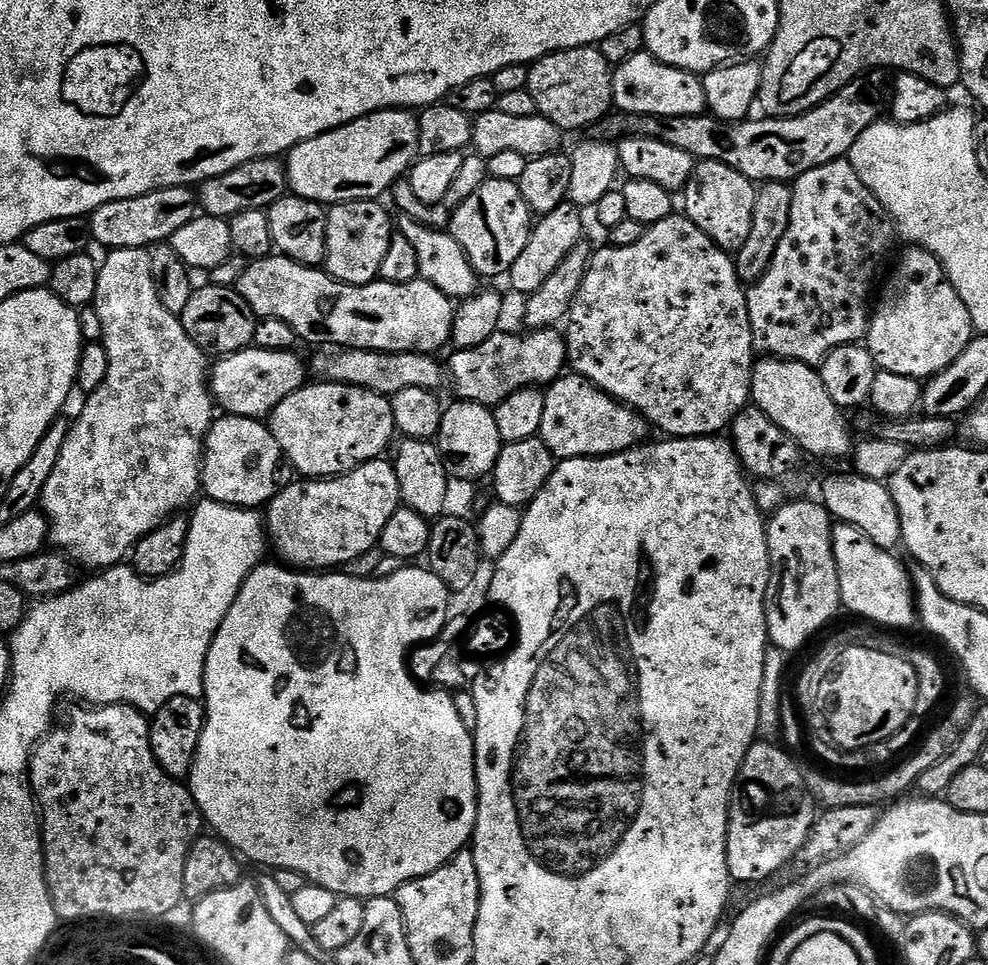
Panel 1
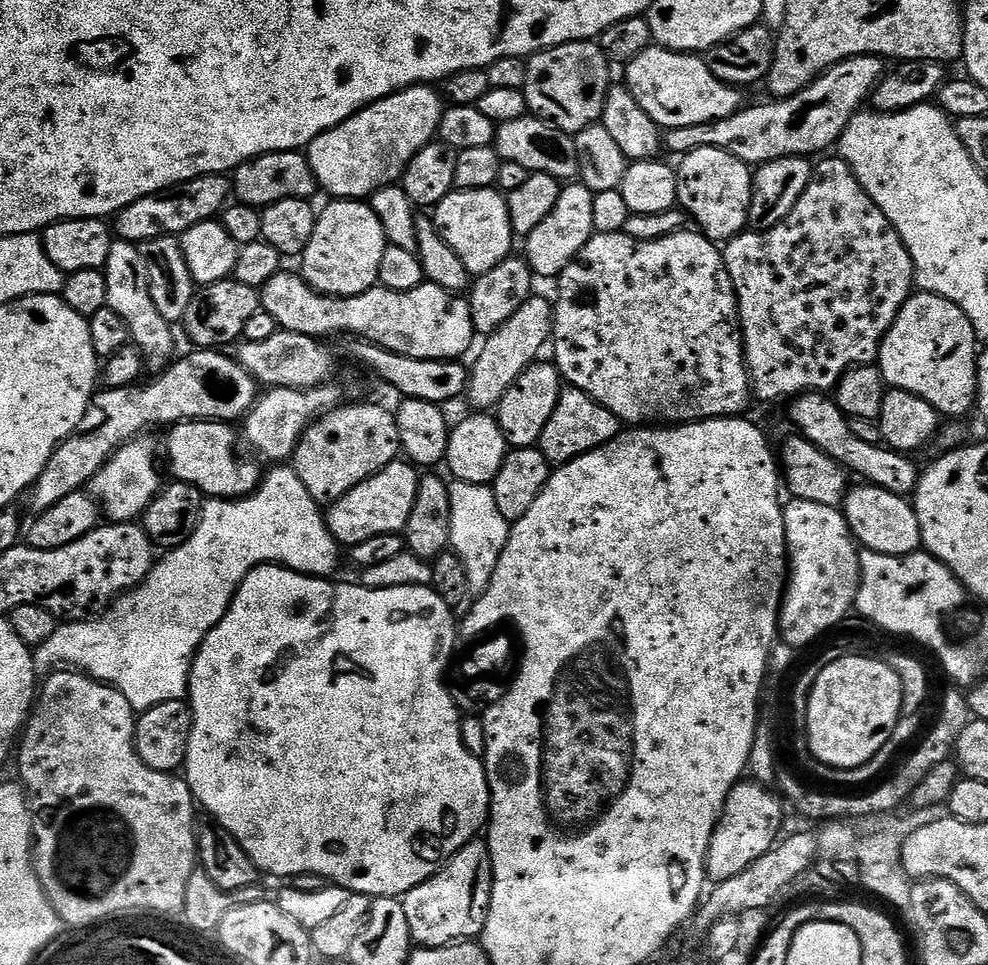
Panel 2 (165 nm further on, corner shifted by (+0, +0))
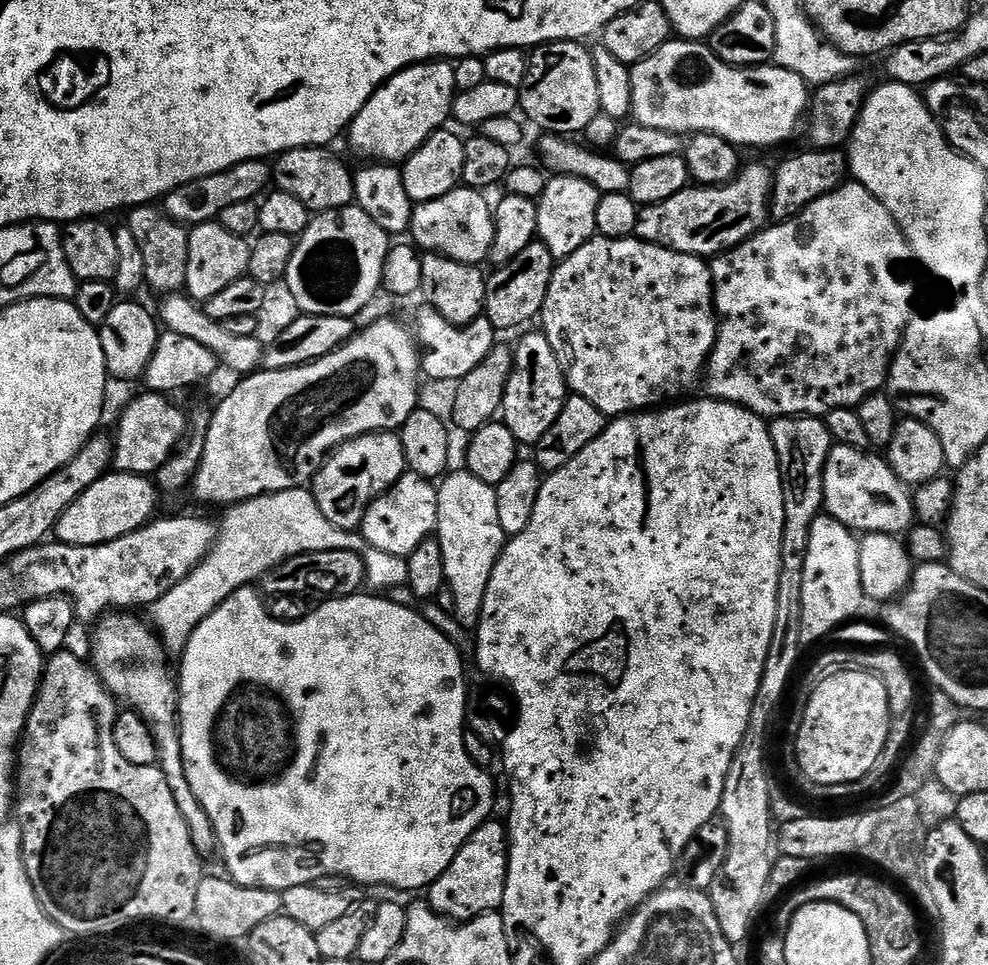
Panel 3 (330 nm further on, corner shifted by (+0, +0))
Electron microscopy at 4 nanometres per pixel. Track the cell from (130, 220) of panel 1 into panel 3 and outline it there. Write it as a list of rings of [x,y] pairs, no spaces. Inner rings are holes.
[[[247,160],[238,166],[230,166],[230,170],[222,170],[218,174],[199,176],[196,180],[178,186],[173,192],[163,197],[164,213],[174,218],[179,224],[195,226],[219,221],[222,210],[226,210],[237,202],[256,200],[269,191],[272,184],[272,169],[264,160]]]

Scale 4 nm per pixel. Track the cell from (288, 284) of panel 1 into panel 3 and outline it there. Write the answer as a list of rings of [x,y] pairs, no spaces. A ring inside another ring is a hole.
[[[424,306],[416,316],[416,324],[414,323],[414,335],[416,343],[420,349],[420,366],[423,375],[429,380],[455,380],[459,382],[462,378],[466,378],[466,374],[470,374],[470,370],[474,370],[474,366],[478,366],[490,354],[490,350],[497,347],[498,333],[494,325],[486,318],[481,318],[470,322],[464,328],[459,328],[457,324],[446,322],[446,318],[442,318],[442,314],[438,314],[438,310]]]

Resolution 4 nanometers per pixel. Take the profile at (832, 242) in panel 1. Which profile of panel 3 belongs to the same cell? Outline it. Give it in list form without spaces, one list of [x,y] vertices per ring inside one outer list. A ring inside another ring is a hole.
[[[855,182],[841,184],[830,194],[810,202],[810,206],[806,206],[789,220],[765,226],[757,236],[751,236],[736,248],[720,253],[711,261],[710,267],[712,283],[716,286],[718,331],[716,345],[706,369],[707,395],[711,399],[724,400],[728,404],[736,404],[739,408],[750,410],[755,416],[824,418],[830,410],[856,408],[866,397],[874,395],[887,385],[892,360],[900,349],[900,343],[904,341],[910,322],[918,315],[916,303],[920,300],[920,276],[922,277],[920,262],[890,210],[886,210],[886,206],[882,206],[882,202],[870,190],[866,190],[866,186]]]

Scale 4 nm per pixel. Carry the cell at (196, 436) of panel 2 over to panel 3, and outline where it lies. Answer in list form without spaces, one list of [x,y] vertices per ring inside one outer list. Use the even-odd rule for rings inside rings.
[[[145,391],[124,412],[120,429],[114,432],[114,468],[136,476],[155,474],[180,447],[190,428],[190,420],[180,408],[171,404],[167,395]]]

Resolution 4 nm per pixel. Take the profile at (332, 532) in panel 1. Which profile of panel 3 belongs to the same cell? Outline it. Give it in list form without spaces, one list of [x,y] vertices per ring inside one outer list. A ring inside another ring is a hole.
[[[405,471],[402,478],[384,496],[366,510],[366,518],[359,526],[359,533],[374,550],[386,550],[386,554],[407,557],[422,546],[422,542],[433,539],[438,522],[437,485],[416,472]]]

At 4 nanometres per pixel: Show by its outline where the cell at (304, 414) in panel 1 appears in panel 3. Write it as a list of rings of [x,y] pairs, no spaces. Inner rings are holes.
[[[395,431],[371,432],[341,444],[324,461],[319,474],[312,479],[310,491],[312,497],[318,502],[318,506],[322,506],[322,514],[326,514],[326,518],[330,518],[330,522],[334,522],[334,526],[338,526],[347,532],[355,532],[366,518],[366,510],[370,510],[370,506],[374,503],[376,497],[387,494],[396,485],[398,478],[404,476],[407,467],[406,454],[402,450],[400,437]]]

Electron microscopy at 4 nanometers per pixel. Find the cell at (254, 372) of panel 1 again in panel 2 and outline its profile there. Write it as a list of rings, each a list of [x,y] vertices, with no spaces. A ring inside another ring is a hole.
[[[192,350],[181,360],[173,359],[161,371],[165,372],[150,384],[141,383],[131,388],[105,387],[97,391],[82,422],[57,446],[54,454],[50,454],[46,470],[42,470],[32,485],[33,513],[50,510],[50,506],[62,502],[62,498],[91,485],[94,474],[106,466],[109,458],[124,444],[152,430],[148,428],[156,428],[159,424],[175,426],[185,420],[236,422],[247,416],[258,399],[256,379],[235,358],[224,355],[228,354],[220,350]]]

